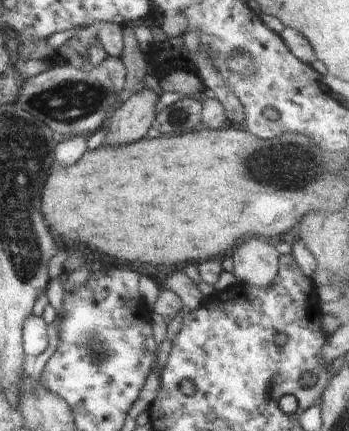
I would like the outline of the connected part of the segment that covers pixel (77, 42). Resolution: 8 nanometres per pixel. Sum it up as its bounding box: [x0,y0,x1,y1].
[68,22,124,58]

